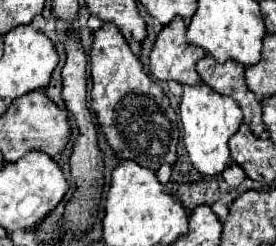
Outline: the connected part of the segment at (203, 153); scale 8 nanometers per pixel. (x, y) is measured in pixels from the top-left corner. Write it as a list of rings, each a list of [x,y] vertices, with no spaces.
[[[199,82],[195,86],[183,86],[179,112],[183,122],[183,144],[187,148],[191,164],[205,176],[221,174],[231,160],[227,140],[237,132],[239,124],[243,122],[243,114],[237,102],[233,98],[213,92],[213,88],[209,88],[205,82]]]

